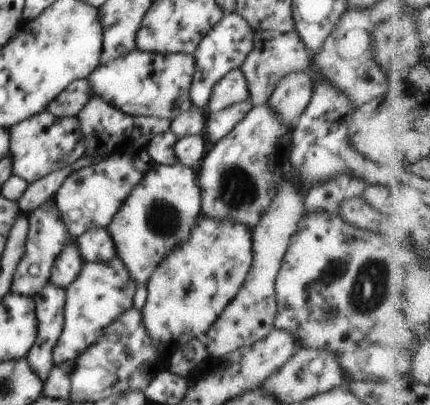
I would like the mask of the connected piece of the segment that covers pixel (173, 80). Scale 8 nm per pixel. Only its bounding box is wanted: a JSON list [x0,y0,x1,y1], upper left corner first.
[87,50,195,121]

